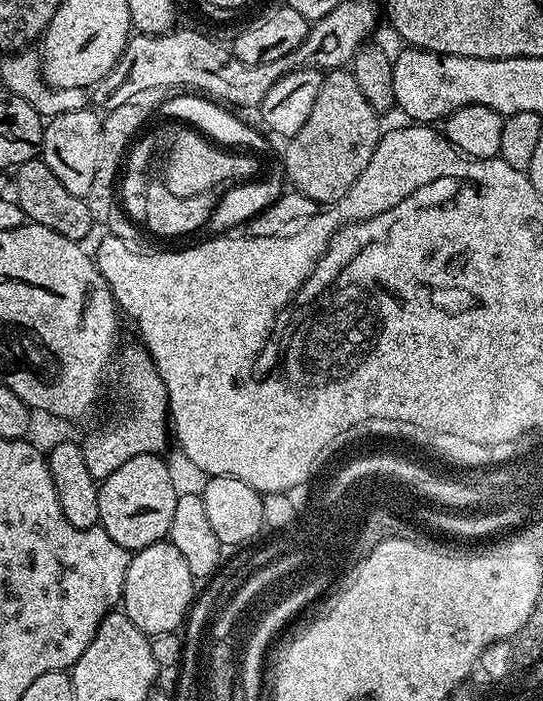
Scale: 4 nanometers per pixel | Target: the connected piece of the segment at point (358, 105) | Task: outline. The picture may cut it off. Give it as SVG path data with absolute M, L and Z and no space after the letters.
M351 70L329 71L318 90L318 98L314 98L314 110L310 110L310 118L306 118L306 126L302 126L302 130L298 130L298 134L283 145L282 167L287 183L295 191L306 194L306 198L314 198L314 202L322 206L334 204L342 199L350 190L350 186L358 182L362 170L370 166L370 158L374 158L382 135L380 120L381 117L370 106L370 102L366 102L366 97L362 94Z

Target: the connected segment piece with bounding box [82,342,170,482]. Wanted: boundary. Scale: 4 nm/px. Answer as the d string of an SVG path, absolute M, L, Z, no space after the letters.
M135 343L130 345L125 352L123 349L118 356L120 372L124 375L125 386L128 387L128 417L118 421L117 424L110 425L109 428L102 429L101 432L92 432L85 440L82 440L86 466L90 466L90 474L97 482L104 480L110 474L114 474L114 470L118 470L118 466L130 462L130 458L134 458L138 454L150 454L151 456L164 454L168 448L168 440L170 444L170 417L168 415L166 386L154 366L152 355L148 353L148 349L144 347L143 343Z

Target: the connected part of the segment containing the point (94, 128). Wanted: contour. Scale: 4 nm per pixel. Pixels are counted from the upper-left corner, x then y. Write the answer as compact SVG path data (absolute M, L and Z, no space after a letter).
M85 106L78 110L70 110L66 114L51 117L44 125L44 137L40 151L46 166L54 170L54 178L70 190L70 194L87 198L90 186L94 183L94 169L98 166L98 150L102 146L101 113L91 112Z

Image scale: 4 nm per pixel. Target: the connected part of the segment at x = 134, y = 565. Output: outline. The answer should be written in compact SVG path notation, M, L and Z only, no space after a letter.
M167 542L151 544L129 559L122 610L130 622L134 622L134 626L138 626L138 630L142 630L149 638L167 632L180 632L185 627L197 592L197 581L192 579L182 553Z

